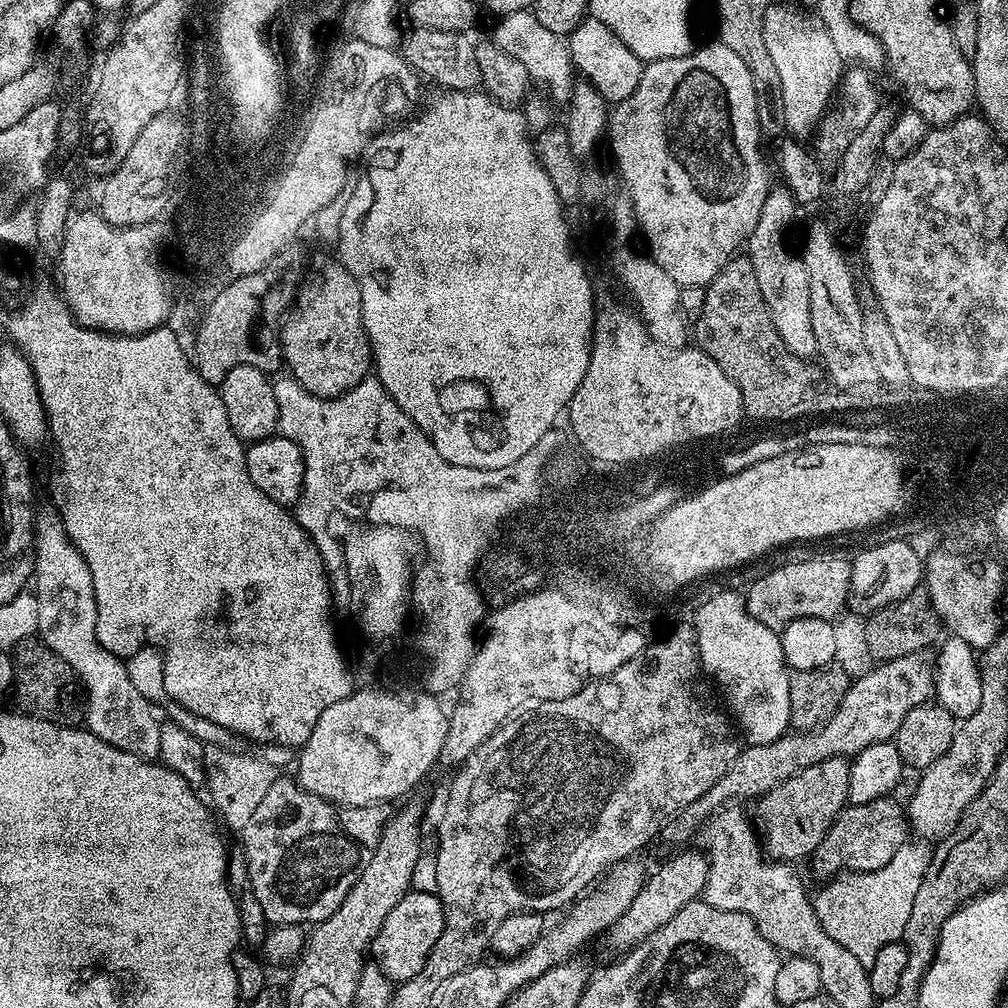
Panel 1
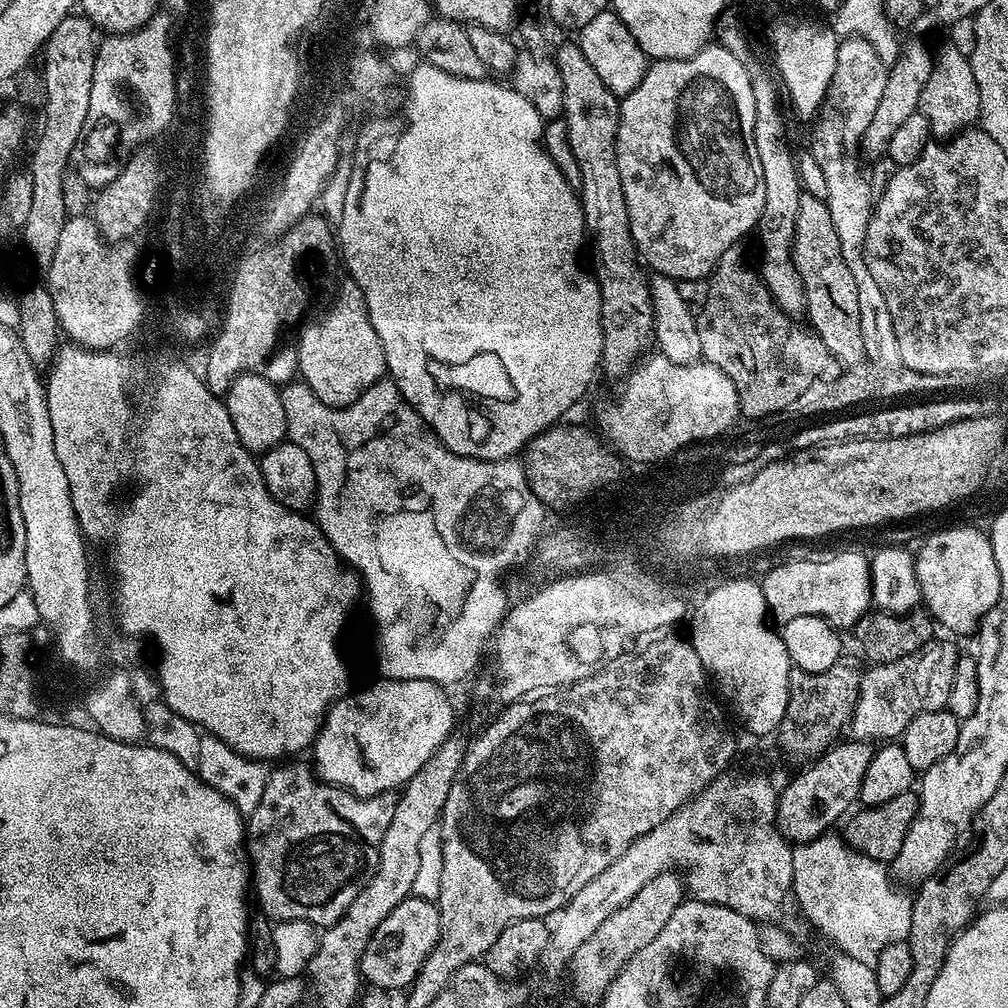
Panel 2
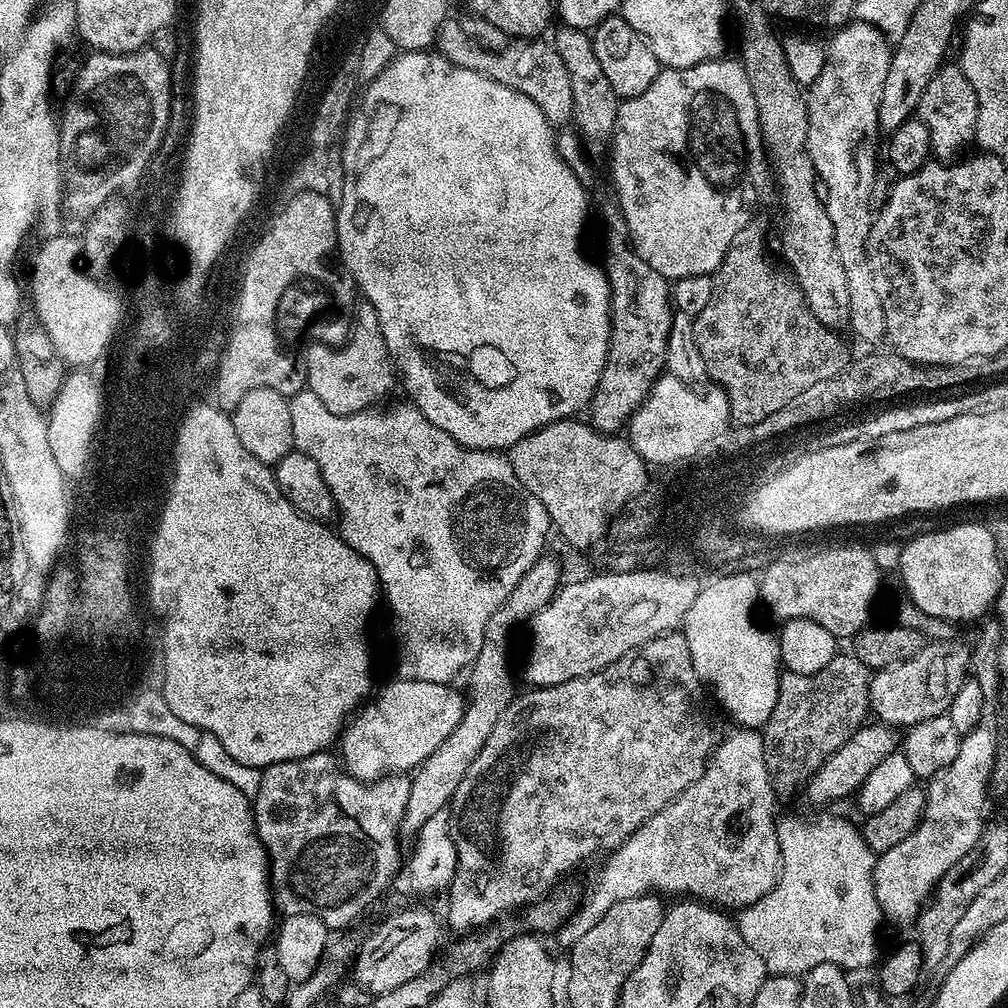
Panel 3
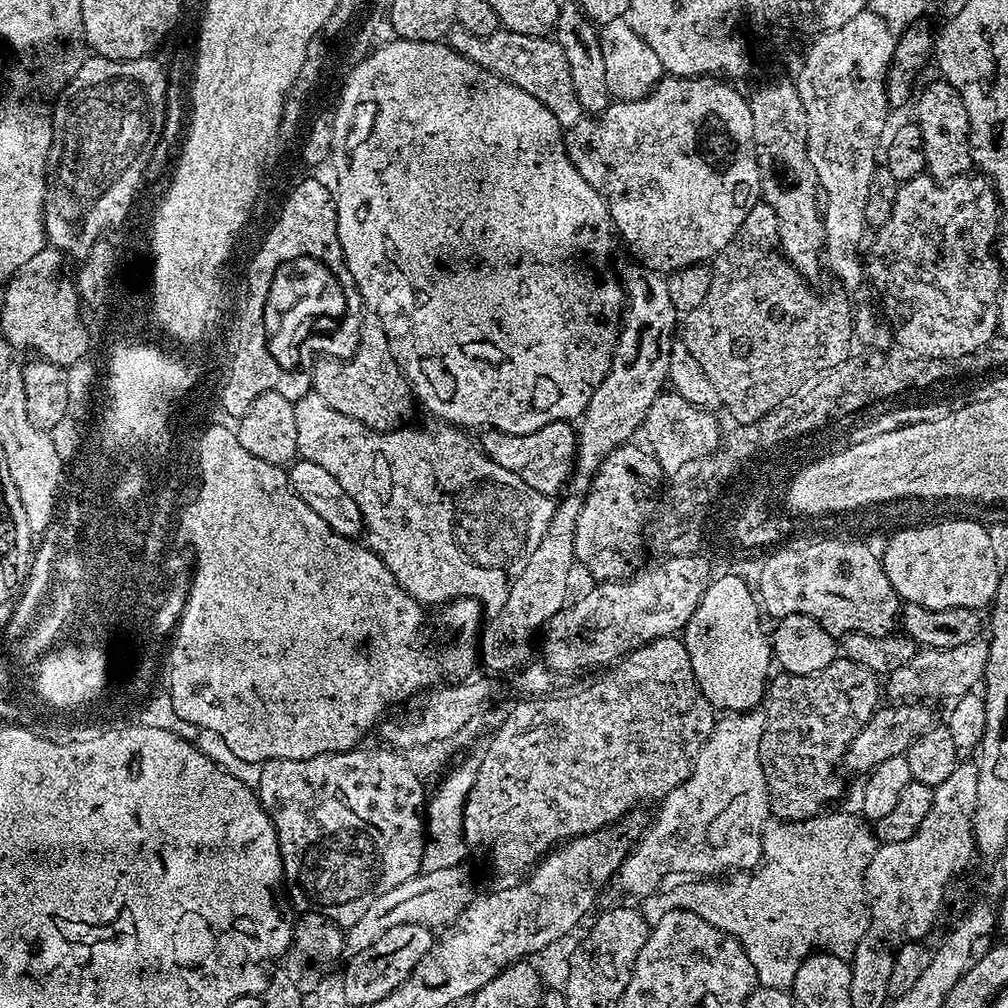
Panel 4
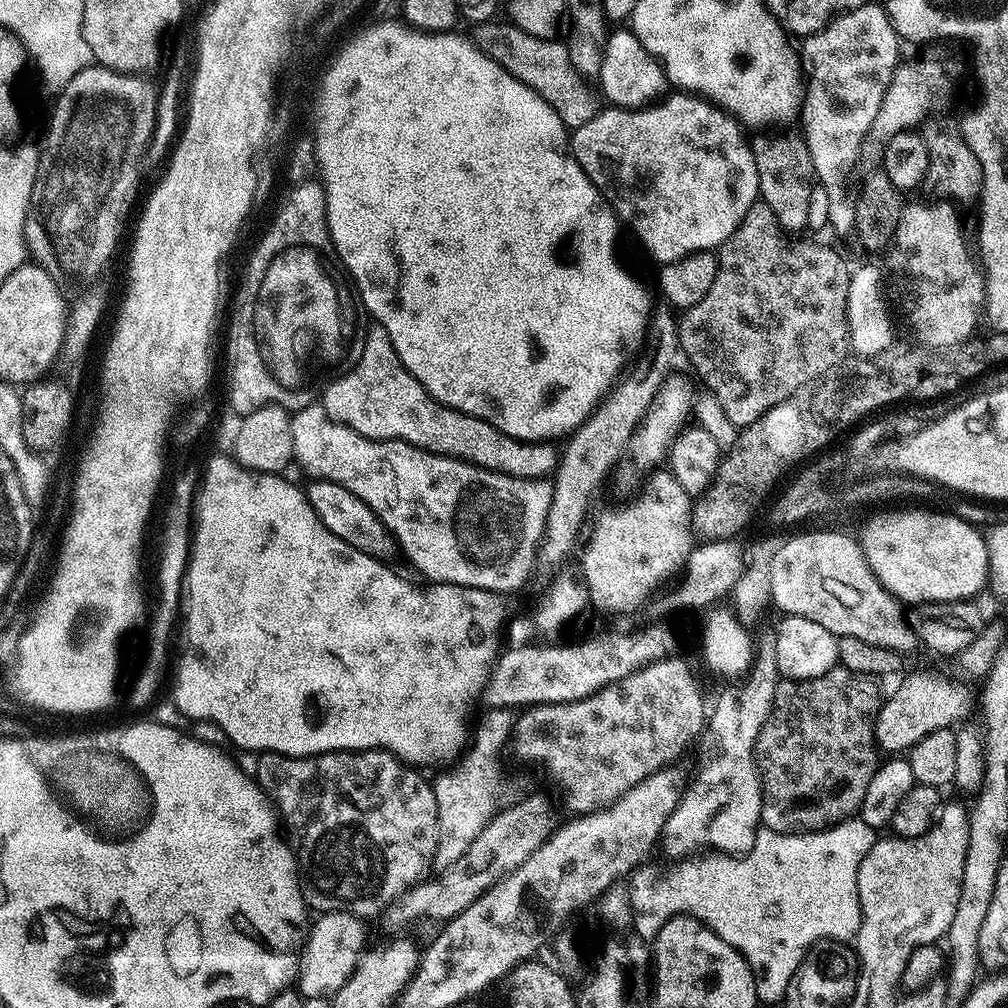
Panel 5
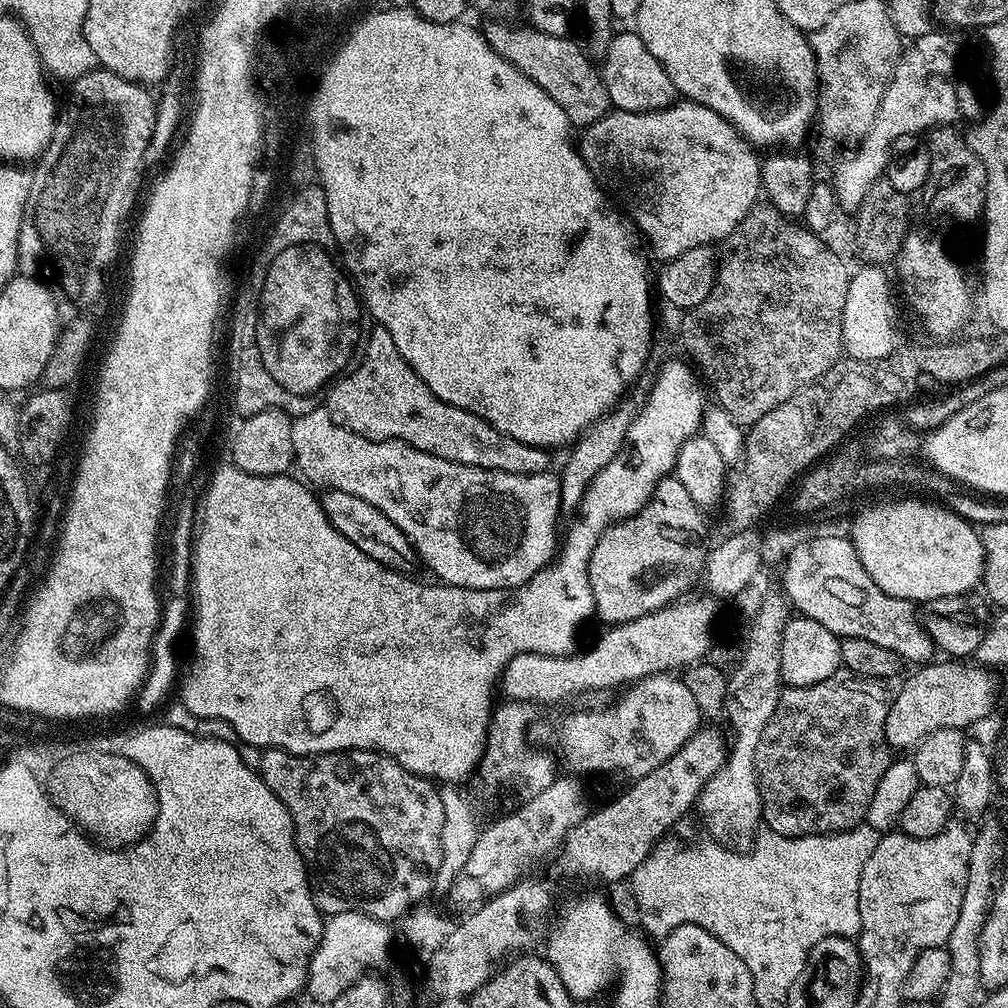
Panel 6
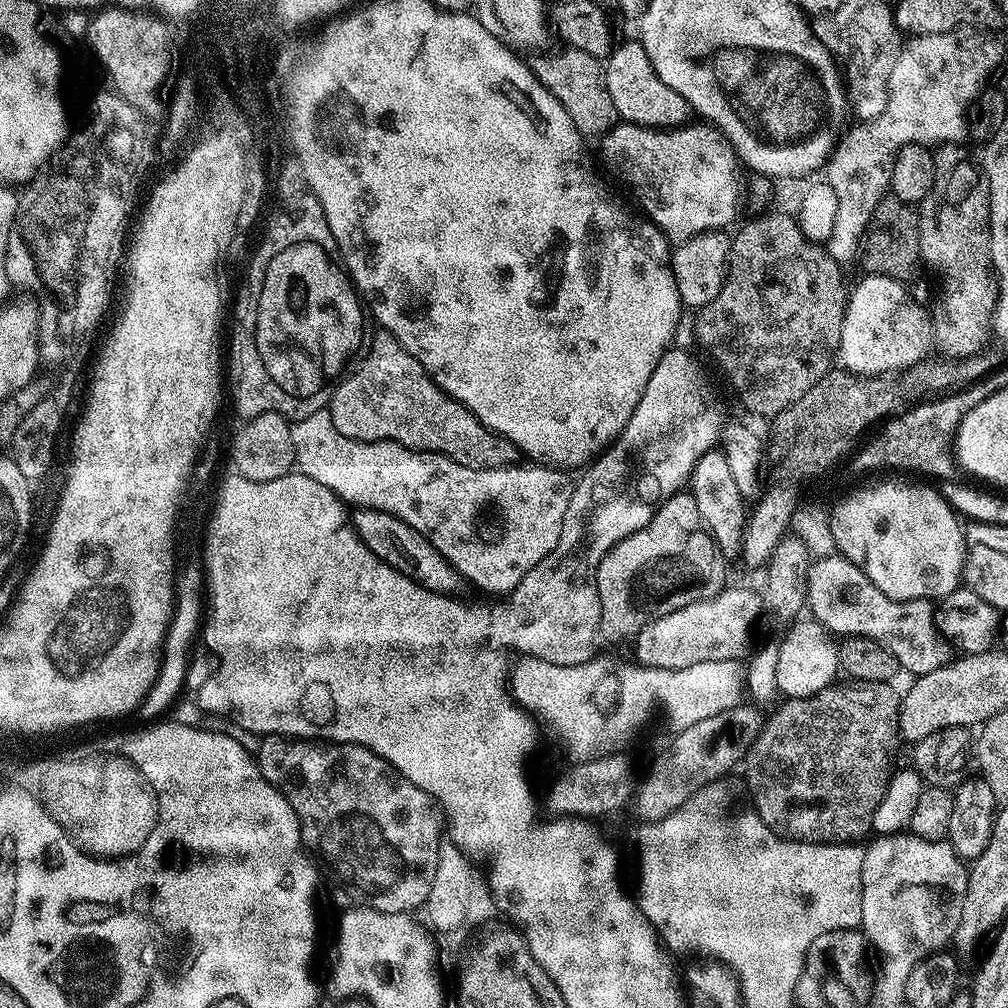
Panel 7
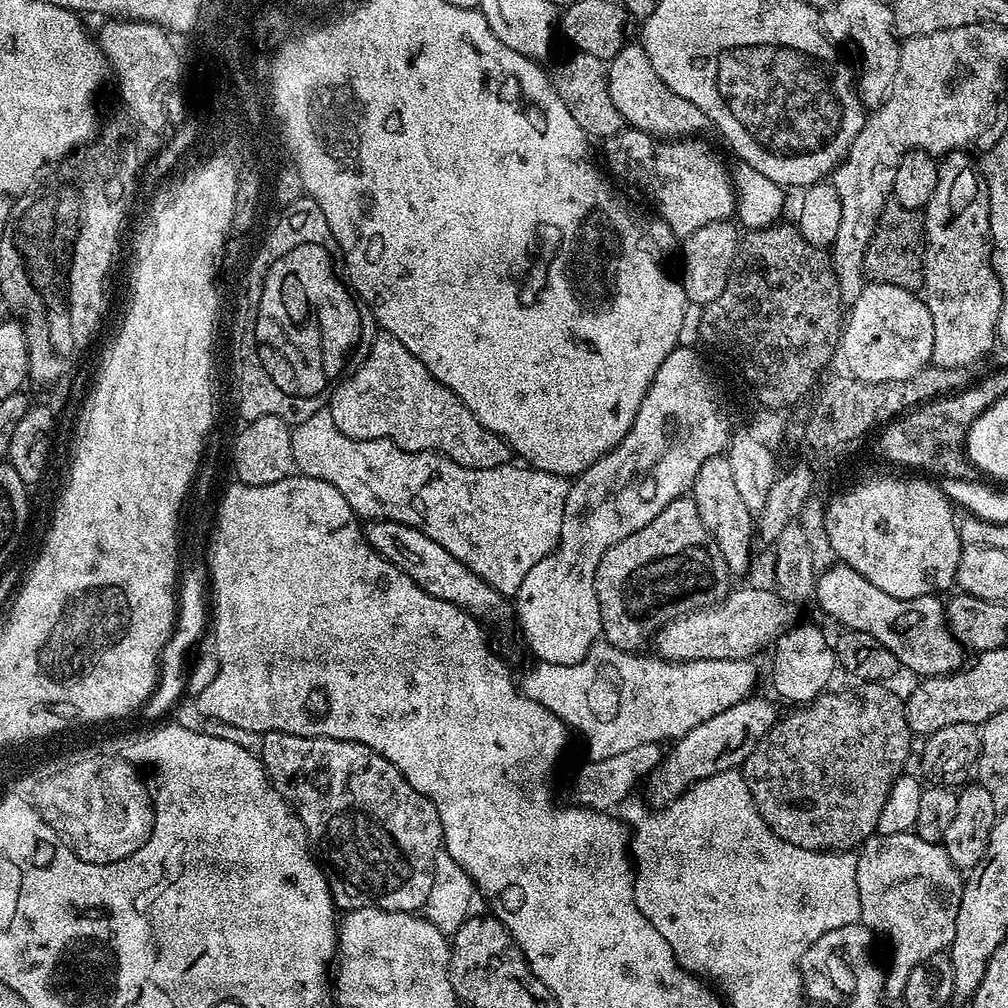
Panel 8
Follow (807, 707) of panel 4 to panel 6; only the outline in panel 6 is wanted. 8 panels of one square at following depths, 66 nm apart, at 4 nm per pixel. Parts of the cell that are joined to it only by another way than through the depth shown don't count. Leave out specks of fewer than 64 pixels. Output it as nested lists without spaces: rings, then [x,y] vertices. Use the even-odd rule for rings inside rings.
[[[836,672],[830,674],[830,678],[822,678],[822,682],[814,682],[812,686],[814,700],[828,702],[826,706],[834,710],[838,708],[846,716],[844,722],[840,724],[840,736],[834,740],[834,744],[824,750],[816,748],[808,760],[796,758],[792,748],[786,746],[784,742],[778,742],[774,732],[770,734],[770,738],[758,738],[754,762],[762,805],[762,820],[765,825],[768,823],[767,831],[789,838],[831,836],[838,832],[850,831],[867,817],[870,798],[874,798],[874,790],[878,790],[882,774],[886,774],[894,759],[886,738],[886,714],[890,692],[884,688],[887,687],[881,681],[867,680],[848,672]]]

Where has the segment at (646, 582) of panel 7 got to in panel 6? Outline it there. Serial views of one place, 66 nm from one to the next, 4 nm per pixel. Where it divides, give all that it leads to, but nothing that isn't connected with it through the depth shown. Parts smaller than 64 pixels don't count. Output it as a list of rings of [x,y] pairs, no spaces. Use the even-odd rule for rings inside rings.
[[[665,478],[656,487],[651,502],[629,520],[608,527],[602,534],[598,546],[594,546],[594,554],[590,558],[590,586],[596,603],[595,615],[600,616],[604,626],[630,623],[634,619],[650,615],[668,605],[674,604],[681,598],[687,597],[688,592],[702,576],[705,567],[706,552],[700,549],[696,536],[692,531],[704,524],[702,509],[690,498],[690,493],[682,482],[675,478]]]

